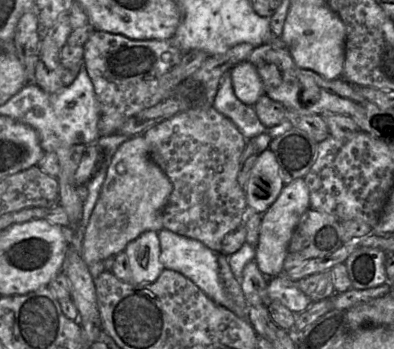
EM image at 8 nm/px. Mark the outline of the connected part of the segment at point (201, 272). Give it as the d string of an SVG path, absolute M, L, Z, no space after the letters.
M164 228L157 233L160 242L160 261L164 268L181 273L190 279L215 303L232 311L239 318L248 321L247 303L243 307L237 304L223 286L219 274L218 253L209 249L200 241L178 235Z

